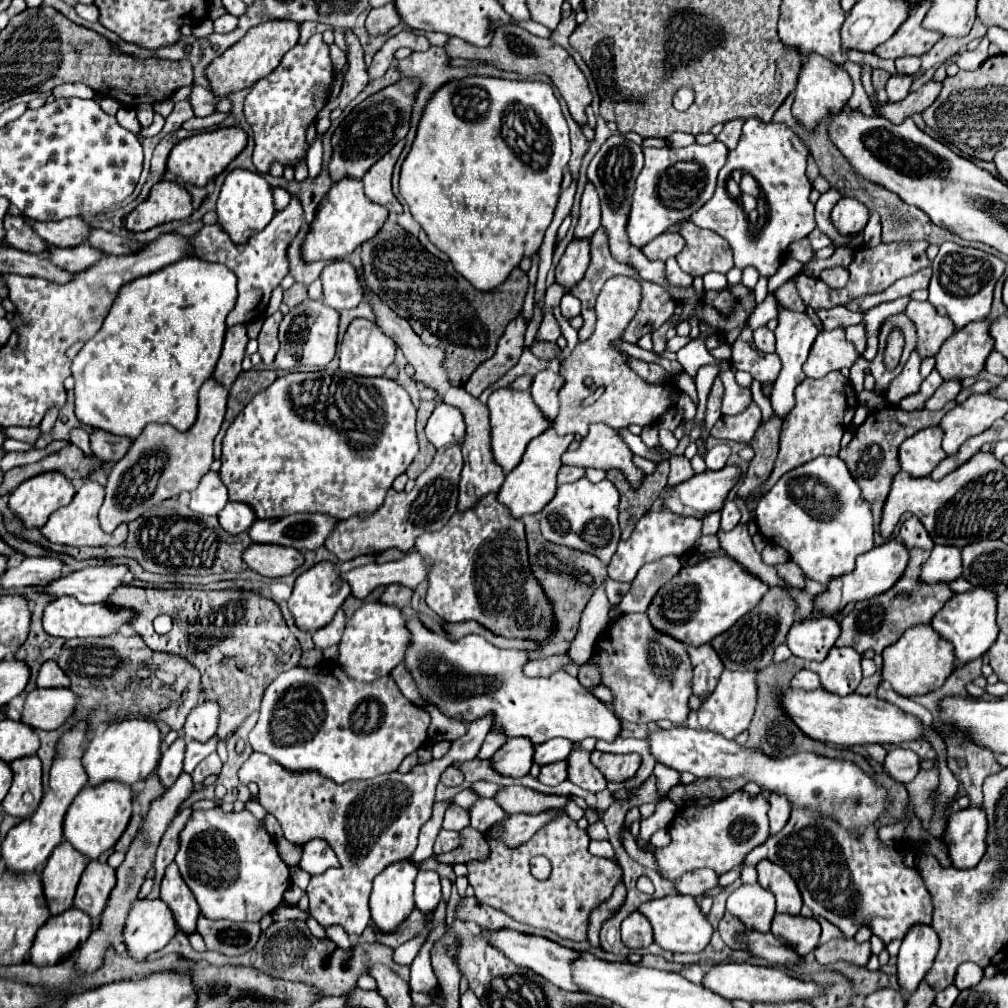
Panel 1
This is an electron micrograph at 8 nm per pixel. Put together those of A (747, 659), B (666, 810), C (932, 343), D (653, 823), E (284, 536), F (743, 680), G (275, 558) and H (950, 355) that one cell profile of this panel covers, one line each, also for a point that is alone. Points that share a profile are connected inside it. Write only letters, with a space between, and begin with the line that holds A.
A
B D
C
E
F
G
H

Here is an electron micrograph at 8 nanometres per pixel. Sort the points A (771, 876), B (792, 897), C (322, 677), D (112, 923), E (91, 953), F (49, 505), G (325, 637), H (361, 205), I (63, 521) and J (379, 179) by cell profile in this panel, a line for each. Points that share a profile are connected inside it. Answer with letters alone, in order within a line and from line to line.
A B
C
D E
F
G
H
I
J

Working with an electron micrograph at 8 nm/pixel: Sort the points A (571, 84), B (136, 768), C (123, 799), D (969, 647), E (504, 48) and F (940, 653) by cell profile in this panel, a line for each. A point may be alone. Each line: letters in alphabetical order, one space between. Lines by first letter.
A E
B
C
D
F

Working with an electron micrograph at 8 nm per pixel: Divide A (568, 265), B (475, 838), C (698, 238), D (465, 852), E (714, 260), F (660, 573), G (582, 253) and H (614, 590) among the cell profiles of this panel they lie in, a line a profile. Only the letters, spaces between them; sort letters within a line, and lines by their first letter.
A G
B D
C E
F
H

